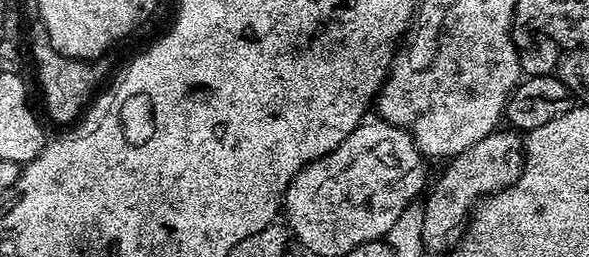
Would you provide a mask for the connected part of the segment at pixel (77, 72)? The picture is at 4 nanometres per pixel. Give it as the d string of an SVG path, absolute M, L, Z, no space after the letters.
M34 22L30 28L30 56L34 59L34 72L38 75L38 88L42 91L42 104L47 114L56 123L66 124L62 126L73 125L95 99L98 83L106 76L107 61L102 58L77 60L60 54L52 46L52 38L48 38L48 30L41 22Z

